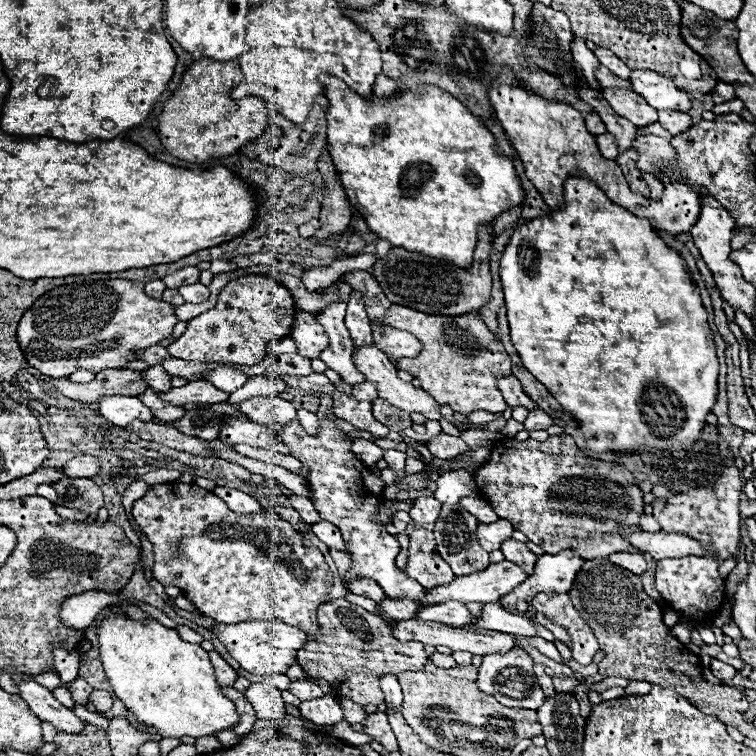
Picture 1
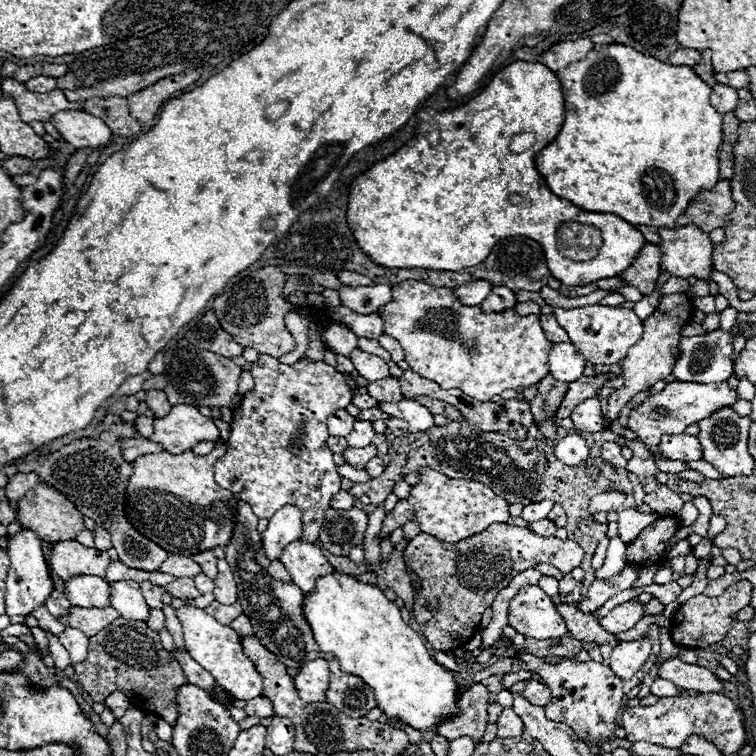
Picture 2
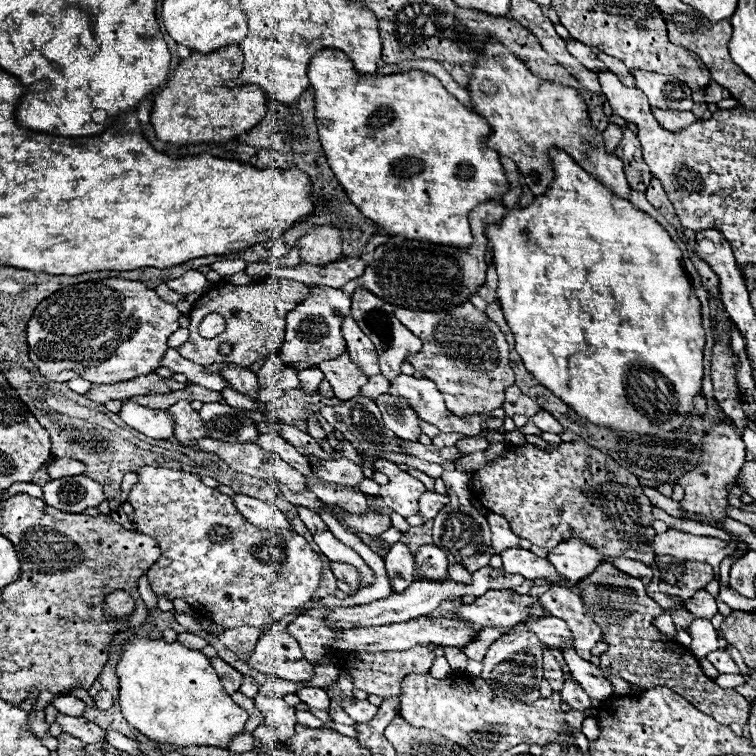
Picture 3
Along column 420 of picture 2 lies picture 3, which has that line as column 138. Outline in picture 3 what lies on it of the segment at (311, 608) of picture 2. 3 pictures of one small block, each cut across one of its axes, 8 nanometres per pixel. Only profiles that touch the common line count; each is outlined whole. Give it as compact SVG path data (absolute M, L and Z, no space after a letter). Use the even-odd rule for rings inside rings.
M132 636L120 650L116 674L120 678L118 704L124 718L154 742L178 748L228 748L232 738L244 732L250 714L224 690L222 680L200 650L190 650L180 642L166 644L164 640Z

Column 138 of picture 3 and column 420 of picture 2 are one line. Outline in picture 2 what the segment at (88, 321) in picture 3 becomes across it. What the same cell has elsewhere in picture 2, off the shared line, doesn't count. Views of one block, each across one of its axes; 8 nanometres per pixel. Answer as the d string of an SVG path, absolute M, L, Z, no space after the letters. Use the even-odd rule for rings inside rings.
M416 280L400 282L392 292L394 300L380 308L384 332L398 340L398 344L404 348L404 360L416 374L434 380L444 390L458 388L474 400L490 402L508 388L518 390L538 384L550 372L548 354L552 350L552 342L546 338L538 316L518 316L512 308L500 314L484 314L480 306L462 306L450 288L436 288Z

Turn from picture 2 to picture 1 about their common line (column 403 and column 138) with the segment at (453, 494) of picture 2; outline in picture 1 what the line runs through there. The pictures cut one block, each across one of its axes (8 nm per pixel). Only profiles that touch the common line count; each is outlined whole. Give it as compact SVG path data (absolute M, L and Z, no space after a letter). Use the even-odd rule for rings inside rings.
M178 482L150 486L146 496L134 502L132 516L154 546L152 576L164 586L178 586L204 616L214 618L220 624L238 624L244 620L282 620L290 626L298 626L314 640L322 636L316 610L326 604L334 584L334 574L322 552L312 542L306 542L304 536L282 516L274 512L236 514L210 490L196 484Z

